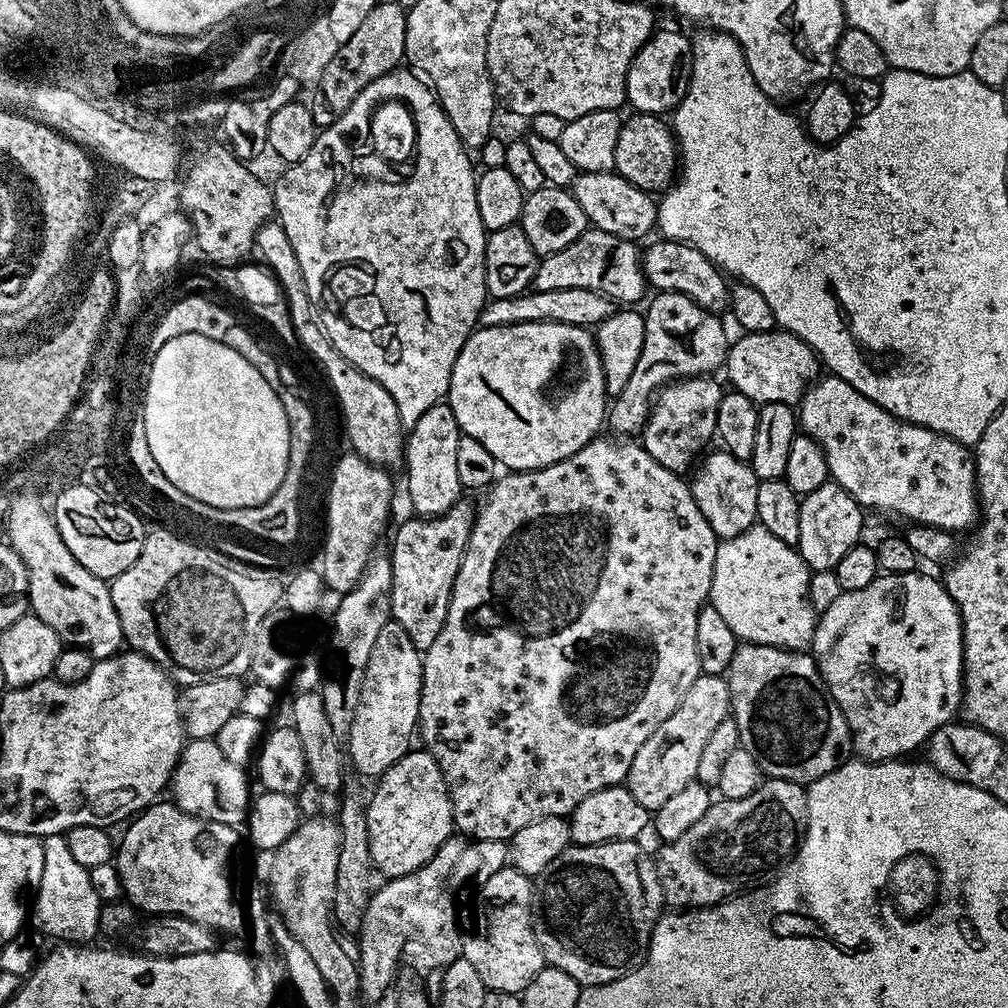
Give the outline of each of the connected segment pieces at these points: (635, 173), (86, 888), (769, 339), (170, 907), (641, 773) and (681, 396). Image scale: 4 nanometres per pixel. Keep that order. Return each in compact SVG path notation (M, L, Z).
M633 113L632 117L621 123L615 147L615 171L631 185L653 194L665 191L673 183L678 170L675 135L661 120L653 113Z
M63 835L46 836L42 840L44 846L44 888L48 892L40 893L36 898L36 924L48 936L72 936L80 940L90 940L101 933L101 910L104 899L96 884L92 881L93 873L74 860L70 854L70 846Z
M783 330L746 332L739 338L741 340L731 341L726 373L728 372L729 378L732 379L731 387L746 394L746 398L750 398L758 406L799 405L805 392L813 387L814 381L821 375L820 357L806 341L795 336L793 332Z
M156 802L145 808L127 825L129 828L125 830L124 837L121 840L119 837L118 847L114 852L114 868L120 871L120 878L128 891L127 899L141 913L190 918L220 934L229 932L232 936L244 936L249 932L258 947L266 947L272 940L268 933L269 901L266 899L265 889L263 892L258 885L251 884L244 873L240 852L236 849L240 844L240 836L236 833L239 831L231 824L203 820L184 812L175 803L160 803Z
M701 674L694 686L686 690L686 698L682 698L678 710L674 710L674 714L670 714L670 718L646 738L642 750L638 750L634 757L634 766L630 766L626 786L649 813L659 812L674 794L696 780L702 750L706 750L706 742L710 742L710 734L718 730L718 724L729 719L733 695L724 676Z
M708 374L689 376L687 380L664 385L655 397L648 421L644 423L642 443L646 454L650 454L654 462L666 466L666 470L677 474L687 473L687 468L697 463L698 457L708 448L707 444L714 440L718 406L725 389L712 379L716 378Z

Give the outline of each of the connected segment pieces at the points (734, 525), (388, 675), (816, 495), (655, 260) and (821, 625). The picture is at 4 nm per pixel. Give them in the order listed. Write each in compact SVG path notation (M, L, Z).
M717 450L712 454L707 453L697 467L698 472L692 477L690 487L692 489L692 497L698 504L703 517L709 522L711 529L714 530L717 539L725 540L730 537L737 537L738 534L744 533L748 528L755 525L757 514L757 486L759 480L753 474L753 470L749 463L738 460L723 450Z
M389 619L370 653L365 680L361 686L361 700L354 716L353 730L347 753L353 767L362 774L381 777L413 747L412 736L417 735L420 723L420 695L424 685L422 653L410 642L410 634L402 630L397 620Z
M829 482L810 490L800 502L800 526L796 548L804 564L813 573L831 573L838 562L854 545L861 543L860 531L864 528L865 509L842 486Z
M656 238L652 242L653 244L648 249L646 247L643 249L642 263L644 279L651 287L653 284L656 292L686 294L686 298L698 302L698 306L702 306L702 310L707 312L720 314L723 313L723 308L725 311L729 307L729 281L724 281L725 273L717 268L710 258L706 258L706 254L702 254L702 250L689 244L683 244L680 240Z
M917 570L914 572L907 572L906 574L881 574L876 577L874 582L870 582L870 586L866 586L862 590L854 590L853 592L840 592L836 594L836 597L828 604L828 609L823 609L822 615L817 619L816 629L812 635L812 643L810 645L811 655L816 657L816 664L820 668L820 673L822 678L826 682L826 686L830 690L830 694L836 700L836 705L844 711L844 717L848 723L848 727L852 729L852 746L855 755L862 760L870 760L873 762L879 762L881 760L898 760L907 757L908 752L912 752L916 747L921 744L921 746L927 745L931 741L934 730L938 730L944 724L953 723L954 717L952 716L961 711L962 708L962 697L964 695L964 627L960 624L960 612L956 609L956 603L950 598L950 594L944 589L943 583L939 579L936 580L932 576L923 576L923 571Z

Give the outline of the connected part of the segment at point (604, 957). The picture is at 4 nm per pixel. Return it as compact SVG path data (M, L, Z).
M636 840L569 846L562 853L558 867L547 877L548 885L542 888L542 912L544 908L548 928L552 931L552 952L550 948L546 956L551 967L566 970L566 974L584 988L593 988L630 974L647 958L652 931L666 908L665 881L657 861L653 857L652 860Z

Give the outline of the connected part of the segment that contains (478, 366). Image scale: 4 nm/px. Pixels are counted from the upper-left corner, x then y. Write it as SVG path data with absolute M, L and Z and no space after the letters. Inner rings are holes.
M522 322L510 326L494 326L493 328L477 327L476 331L462 346L458 358L454 362L454 370L450 378L446 403L454 410L454 418L458 418L458 426L463 435L478 438L494 458L498 458L501 466L518 472L531 472L533 468L545 468L559 460L570 458L582 446L586 446L597 435L596 432L606 420L606 409L610 404L610 393L604 381L604 367L600 361L600 351L596 349L595 335L587 328L566 326L558 322Z

